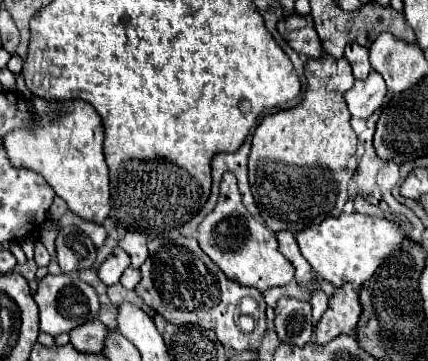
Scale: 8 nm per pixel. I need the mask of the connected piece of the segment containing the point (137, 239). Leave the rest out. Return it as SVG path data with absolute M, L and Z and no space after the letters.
M128 232L120 242L118 242L132 258L132 266L140 268L144 260L148 258L148 248L146 248L146 236L140 232Z

